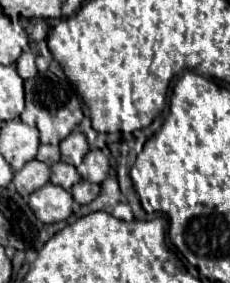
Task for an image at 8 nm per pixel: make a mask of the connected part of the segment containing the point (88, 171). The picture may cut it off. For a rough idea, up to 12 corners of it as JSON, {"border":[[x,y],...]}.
{"border":[[89,151],[77,171],[89,183],[103,183],[109,159]]}

